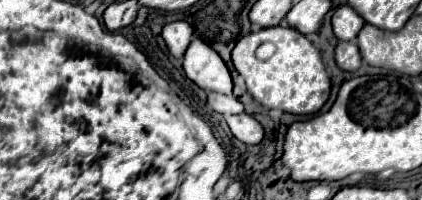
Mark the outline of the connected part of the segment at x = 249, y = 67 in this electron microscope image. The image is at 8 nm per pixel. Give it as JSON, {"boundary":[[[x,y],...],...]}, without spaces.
{"boundary":[[[273,26],[243,36],[235,44],[231,60],[235,70],[245,78],[247,92],[265,108],[307,116],[317,114],[329,98],[331,80],[325,72],[321,52],[293,28]]]}

